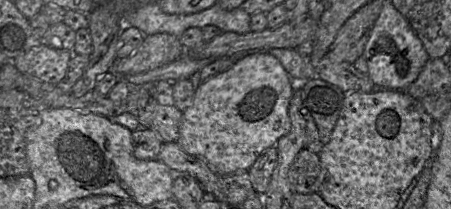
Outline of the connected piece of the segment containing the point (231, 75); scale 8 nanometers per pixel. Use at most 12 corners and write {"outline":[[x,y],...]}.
{"outline":[[268,51],[201,82],[178,145],[248,171],[291,130],[293,80]]}

